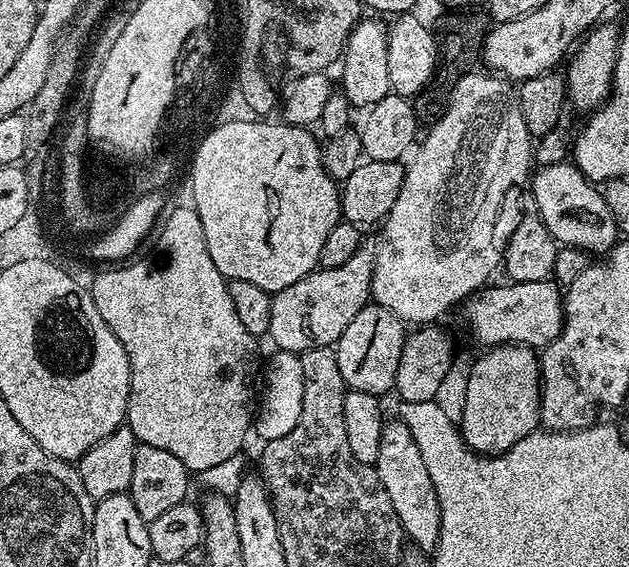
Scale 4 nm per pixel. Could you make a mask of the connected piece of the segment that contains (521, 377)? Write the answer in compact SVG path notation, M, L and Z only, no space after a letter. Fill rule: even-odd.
M496 345L482 351L466 377L466 406L462 409L460 428L466 446L476 453L493 455L508 451L520 439L535 432L542 412L542 366L540 357L528 345Z

